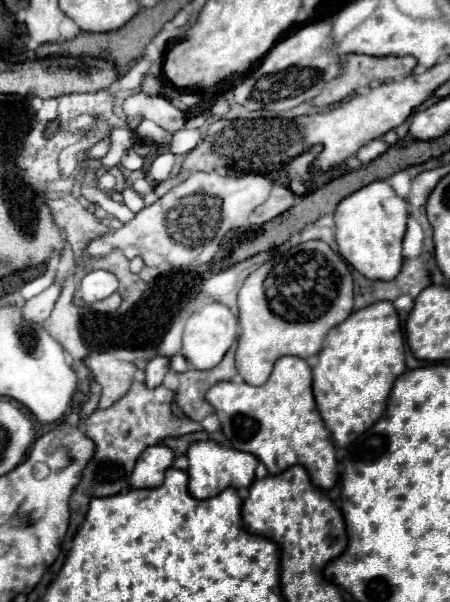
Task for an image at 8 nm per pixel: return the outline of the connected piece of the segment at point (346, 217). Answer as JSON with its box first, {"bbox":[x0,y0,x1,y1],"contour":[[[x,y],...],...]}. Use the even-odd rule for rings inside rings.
{"bbox":[336,180,408,280],"contour":[[[376,180],[348,198],[344,198],[336,212],[336,242],[338,252],[362,276],[370,280],[394,280],[402,268],[402,238],[406,232],[408,202],[400,198],[386,180]]]}

